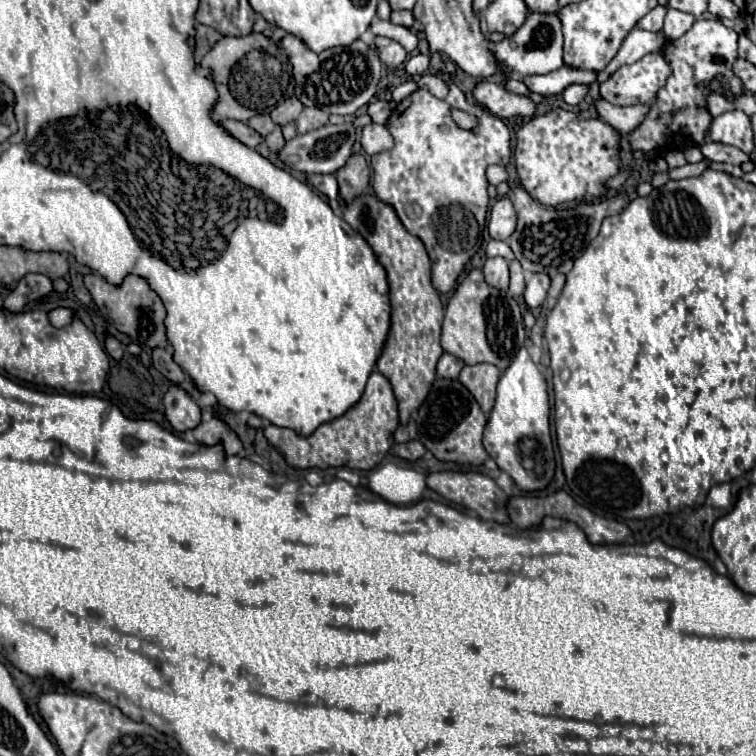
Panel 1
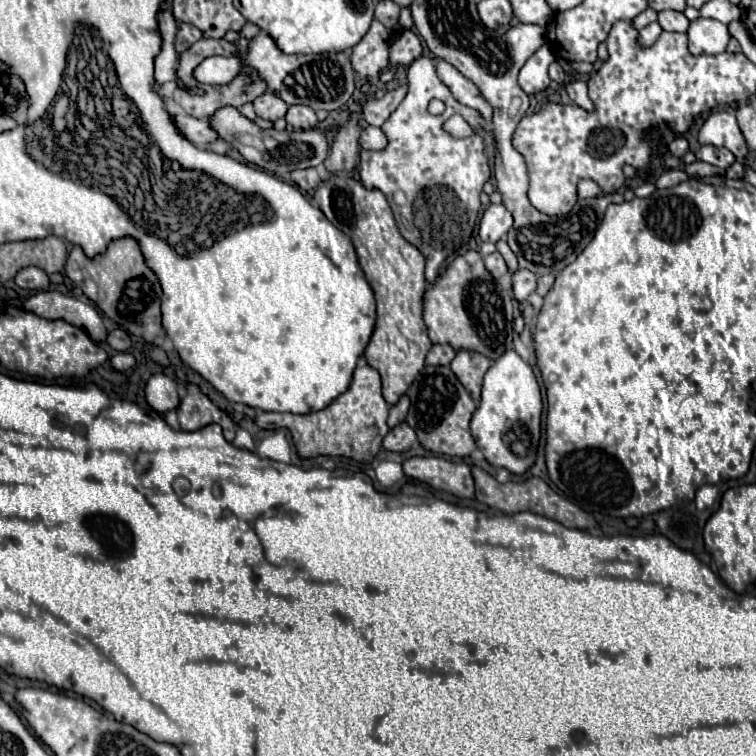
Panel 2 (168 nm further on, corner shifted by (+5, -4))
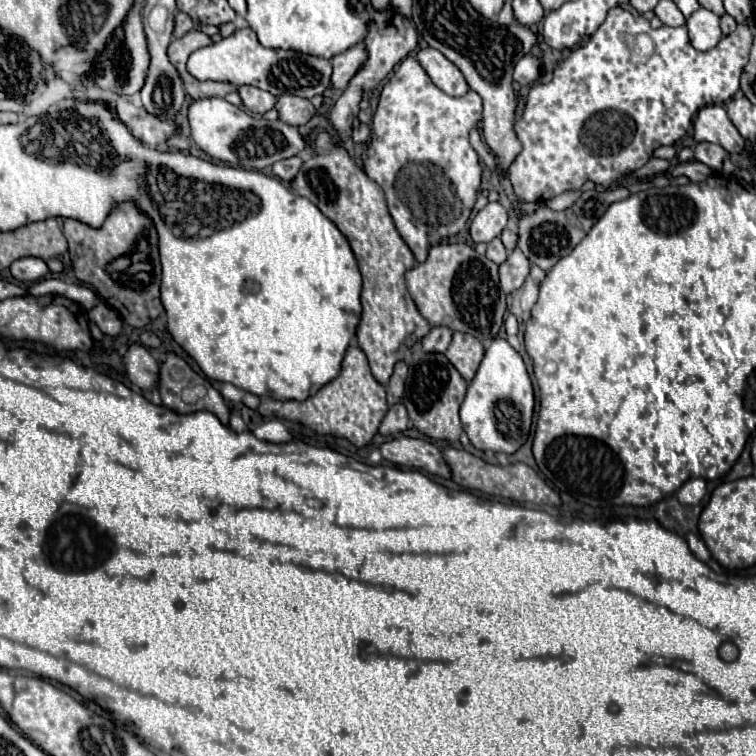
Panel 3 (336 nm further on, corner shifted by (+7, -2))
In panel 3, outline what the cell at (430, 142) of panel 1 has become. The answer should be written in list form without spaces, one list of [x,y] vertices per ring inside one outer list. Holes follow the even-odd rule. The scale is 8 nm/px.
[[[414,56],[404,58],[398,64],[394,76],[380,92],[378,108],[372,118],[372,140],[362,154],[364,172],[384,190],[396,230],[400,232],[418,262],[426,260],[426,250],[432,242],[440,242],[452,234],[458,234],[466,226],[480,188],[480,160],[476,150],[468,142],[470,130],[460,130],[460,124],[454,122],[454,102],[480,102],[480,98],[478,94],[474,94],[474,90],[468,92],[464,98],[444,94],[438,86],[430,82],[428,74],[422,70]]]

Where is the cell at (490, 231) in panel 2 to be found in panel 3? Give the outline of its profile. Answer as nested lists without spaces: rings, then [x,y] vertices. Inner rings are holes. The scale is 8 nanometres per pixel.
[[[488,202],[472,220],[470,236],[478,242],[490,242],[492,238],[500,236],[508,222],[508,212],[498,202]]]

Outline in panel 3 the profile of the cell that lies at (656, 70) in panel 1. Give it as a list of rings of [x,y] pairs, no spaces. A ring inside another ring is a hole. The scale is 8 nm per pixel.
[[[612,8],[606,16],[606,20],[600,24],[600,28],[588,38],[584,40],[580,46],[572,48],[570,56],[566,60],[560,60],[556,66],[554,66],[554,78],[552,82],[548,84],[534,84],[528,92],[528,98],[526,98],[526,106],[524,106],[524,112],[522,112],[522,118],[514,124],[514,132],[516,132],[516,138],[520,140],[522,144],[522,152],[514,158],[514,162],[510,164],[508,168],[508,178],[514,186],[514,192],[518,194],[518,198],[526,200],[526,202],[546,202],[566,190],[578,190],[586,180],[592,180],[594,184],[602,184],[602,186],[610,186],[614,184],[624,172],[628,170],[638,170],[642,168],[652,152],[660,146],[672,146],[674,142],[678,142],[686,130],[690,128],[692,124],[692,118],[694,114],[700,110],[700,106],[708,106],[708,104],[724,104],[728,102],[738,90],[740,90],[740,74],[748,62],[748,54],[750,54],[750,46],[752,46],[752,30],[744,24],[738,24],[734,32],[730,32],[728,36],[722,36],[718,46],[706,50],[706,52],[700,52],[696,50],[694,46],[690,46],[690,40],[688,40],[688,34],[686,34],[686,26],[678,26],[678,28],[670,28],[670,26],[662,26],[658,30],[654,30],[650,26],[650,22],[636,14],[636,12],[630,12],[630,10],[622,10],[622,8]],[[644,38],[644,52],[642,52],[642,46],[638,46],[638,40]]]

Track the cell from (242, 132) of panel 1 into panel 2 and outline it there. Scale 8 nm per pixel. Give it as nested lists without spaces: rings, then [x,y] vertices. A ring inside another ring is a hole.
[[[186,112],[174,114],[174,120],[180,132],[184,132],[184,136],[188,136],[188,140],[192,140],[198,148],[208,148],[214,140],[220,140],[220,134],[210,126],[208,120],[198,120]]]

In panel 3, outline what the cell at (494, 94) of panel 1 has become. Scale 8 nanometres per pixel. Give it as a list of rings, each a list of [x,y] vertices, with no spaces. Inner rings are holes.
[[[422,48],[416,54],[420,66],[426,70],[426,74],[430,76],[430,80],[444,90],[450,96],[462,96],[468,90],[468,84],[462,76],[462,72],[438,50],[434,48]]]

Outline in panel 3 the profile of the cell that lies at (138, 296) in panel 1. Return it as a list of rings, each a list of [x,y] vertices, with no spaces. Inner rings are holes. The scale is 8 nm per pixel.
[[[134,200],[116,204],[100,228],[90,228],[80,220],[64,218],[64,236],[70,244],[76,278],[96,290],[108,306],[114,306],[124,322],[134,328],[144,328],[164,312],[160,302],[162,272],[158,258],[158,232],[154,222]]]

